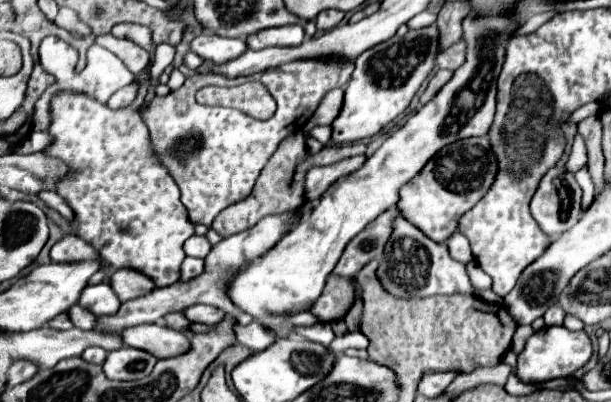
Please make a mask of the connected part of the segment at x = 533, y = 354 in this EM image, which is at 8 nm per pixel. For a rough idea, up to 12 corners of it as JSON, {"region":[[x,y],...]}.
{"region":[[544,327],[518,355],[516,377],[570,377],[590,359],[584,331]]}

